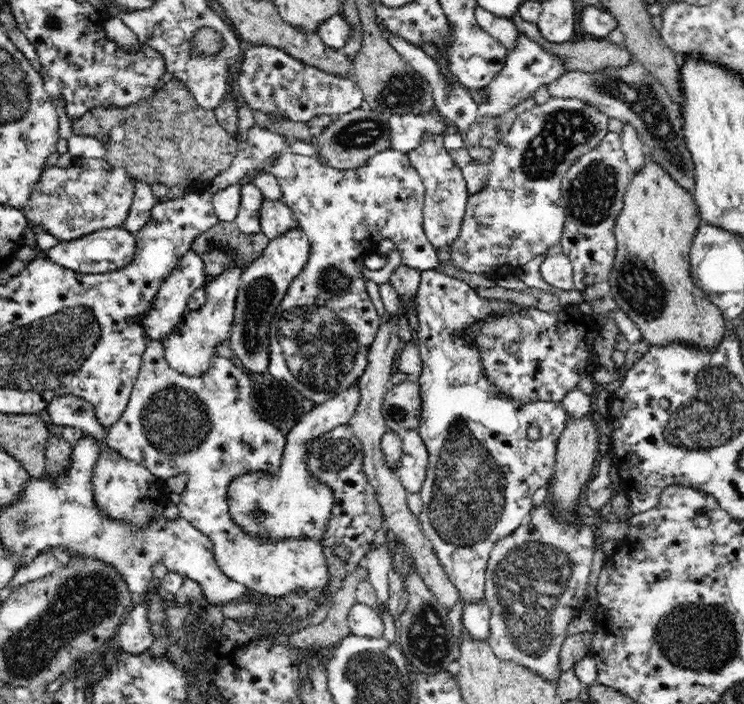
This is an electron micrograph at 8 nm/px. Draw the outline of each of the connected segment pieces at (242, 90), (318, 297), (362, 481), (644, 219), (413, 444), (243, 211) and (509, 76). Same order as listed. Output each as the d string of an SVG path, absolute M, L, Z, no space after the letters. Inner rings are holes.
M251 45L243 53L242 66L235 76L235 88L239 99L252 110L262 110L267 114L304 124L321 114L342 115L360 108L363 92L353 77L339 78L328 75L318 67L308 67L298 59L279 48Z
M390 148L382 152L373 154L366 164L359 166L355 169L338 170L328 165L324 165L324 162L320 162L319 158L294 154L292 151L280 152L280 156L273 162L272 173L276 180L280 183L281 191L283 192L283 201L290 207L293 212L293 216L298 221L299 228L303 230L304 235L310 240L311 252L310 258L304 270L301 274L298 274L292 283L288 294L285 299L282 300L282 304L278 305L278 310L273 316L272 323L269 326L269 357L270 364L267 369L274 378L282 378L282 380L288 380L292 386L296 386L298 392L302 392L308 400L312 400L314 404L325 403L327 400L334 398L338 393L346 389L351 383L356 383L368 365L368 350L374 342L376 332L380 328L382 318L376 311L373 301L370 299L366 278L362 274L362 268L365 268L371 264L375 259L376 251L372 247L372 244L376 242L379 244L381 240L390 239L396 244L396 248L402 254L402 264L409 268L416 268L419 272L436 270L441 264L440 259L436 255L436 248L431 245L430 240L427 240L425 230L423 228L423 206L425 203L425 186L423 185L421 176L418 171L411 166L410 160L407 158L407 152L395 151Z
M338 425L330 432L323 433L307 442L303 454L303 464L307 474L315 478L321 486L328 486L334 505L330 517L322 530L323 553L326 555L326 566L330 576L346 578L358 566L363 565L370 544L376 539L382 525L382 510L376 499L376 491L369 483L364 469L364 449L361 441L352 432L350 425ZM336 543L349 545L350 560L343 562L335 558L331 546Z
M647 159L639 171L632 172L625 194L625 206L614 226L617 255L614 256L613 274L609 280L610 296L616 301L618 308L636 323L642 340L650 345L670 346L675 343L686 347L694 346L695 350L714 352L726 336L725 324L728 320L703 291L695 286L691 277L689 253L701 224L692 193L682 188L662 165Z
M419 429L405 431L401 437L402 456L396 468L396 474L406 491L418 493L429 467L429 452Z
M246 183L240 189L240 204L235 224L245 234L258 234L261 232L259 210L264 200L261 190L252 183Z
M520 34L514 52L508 52L505 58L505 67L496 75L496 78L486 87L486 96L482 104L478 104L479 116L498 116L507 113L511 108L532 97L534 92L554 82L558 77L567 72L564 61L560 57L544 49L540 43Z

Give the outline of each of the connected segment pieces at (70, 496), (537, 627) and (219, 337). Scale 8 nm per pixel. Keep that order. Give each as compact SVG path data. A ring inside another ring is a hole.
M83 436L72 444L72 448L68 472L60 482L57 482L58 477L30 476L30 496L26 496L26 504L18 504L18 508L10 508L10 512L2 516L2 536L6 536L14 548L26 548L26 560L22 560L22 566L26 566L32 558L62 546L70 555L96 557L114 565L135 597L150 584L152 566L156 562L162 562L168 572L198 581L206 605L233 603L246 594L247 587L221 571L210 537L202 534L185 518L179 516L170 521L162 517L138 532L105 518L95 507L91 496L90 474L99 454L99 446L94 439Z
M540 504L540 506L534 506L530 512L531 519L526 524L521 524L518 528L514 529L514 532L509 533L508 536L499 540L490 553L487 568L485 572L485 598L486 606L490 607L490 632L487 636L487 643L490 645L494 654L499 659L505 660L505 662L514 662L517 666L526 667L526 670L532 672L543 678L545 682L556 684L558 677L562 674L560 667L560 654L561 646L568 637L566 626L569 622L574 620L577 610L583 610L586 606L586 588L588 588L588 580L590 580L590 574L592 574L592 560L594 560L594 532L590 526L584 526L582 528L575 528L573 533L568 530L556 529L554 524L554 515L551 515L550 508L546 507L546 504Z
M230 266L218 277L209 278L204 287L206 304L199 310L188 310L174 330L161 340L165 360L174 371L188 377L202 376L208 372L212 358L216 356L216 346L228 340L242 274L243 266Z

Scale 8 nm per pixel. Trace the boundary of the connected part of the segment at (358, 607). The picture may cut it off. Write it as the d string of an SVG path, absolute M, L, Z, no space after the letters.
M358 602L350 608L347 623L351 633L360 637L382 637L385 629L378 610Z

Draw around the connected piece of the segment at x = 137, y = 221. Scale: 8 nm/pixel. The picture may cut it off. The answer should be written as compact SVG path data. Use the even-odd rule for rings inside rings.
M133 179L135 193L130 207L130 212L124 221L122 228L128 229L130 233L136 234L148 224L151 208L155 205L156 199L148 183L142 179Z

